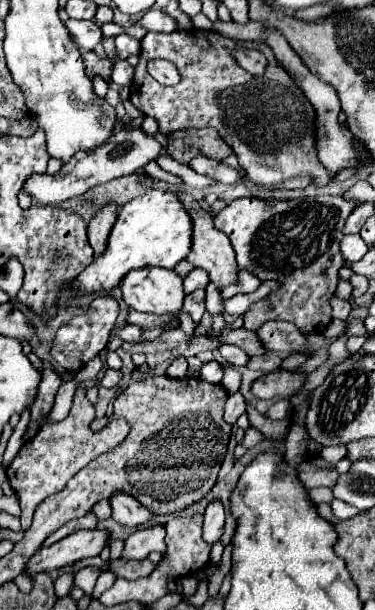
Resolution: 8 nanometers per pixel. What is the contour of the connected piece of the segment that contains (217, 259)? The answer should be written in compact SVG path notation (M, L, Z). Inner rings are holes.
M178 192L180 194L180 200L184 202L186 210L190 212L192 220L194 220L194 234L192 234L192 250L188 254L188 262L192 266L198 266L198 268L204 268L208 270L208 276L210 276L210 282L216 286L216 288L226 288L230 284L236 284L238 282L238 266L236 266L236 254L232 250L232 244L228 242L228 236L226 234L220 234L220 230L216 230L216 226L212 226L212 214L208 210L204 210L190 194L184 194L184 192Z

